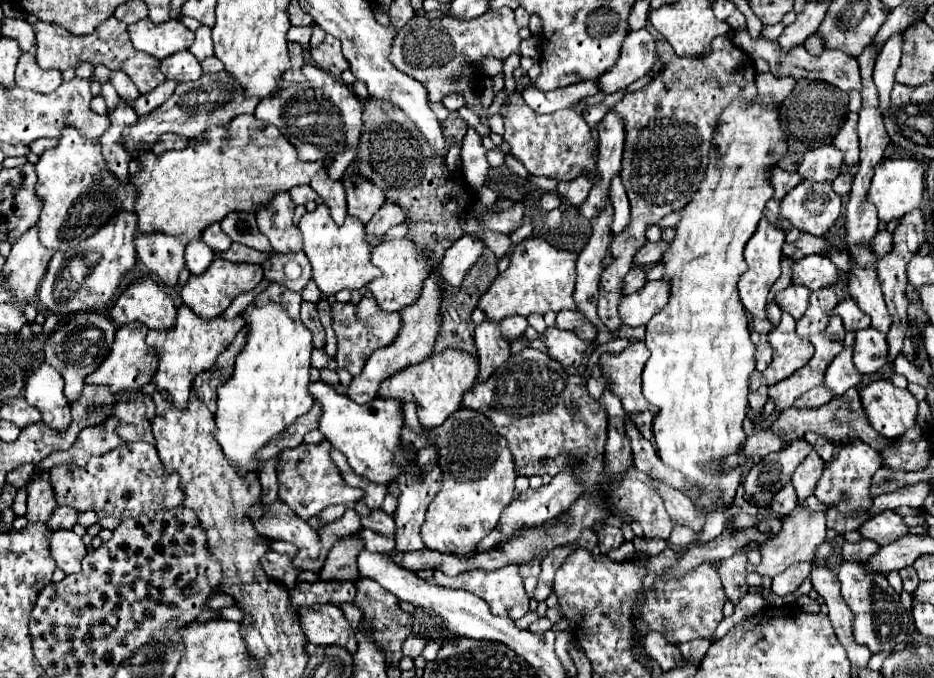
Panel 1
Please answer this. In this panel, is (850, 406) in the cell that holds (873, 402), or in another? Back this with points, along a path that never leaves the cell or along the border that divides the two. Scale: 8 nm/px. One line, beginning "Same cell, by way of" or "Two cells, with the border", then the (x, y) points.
Two cells, with the border (859, 390), (858, 394), (860, 394), (862, 406), (868, 416), (868, 422), (871, 423), (872, 428), (878, 434), (884, 435), (884, 438), (892, 442)

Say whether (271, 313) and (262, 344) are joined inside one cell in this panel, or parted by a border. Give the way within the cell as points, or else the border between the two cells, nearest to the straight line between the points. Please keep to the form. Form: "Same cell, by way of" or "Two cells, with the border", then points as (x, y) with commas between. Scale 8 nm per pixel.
Same cell, by way of (262, 328)

